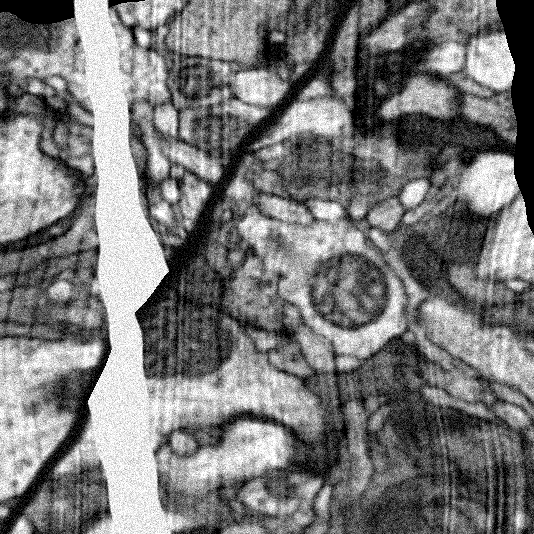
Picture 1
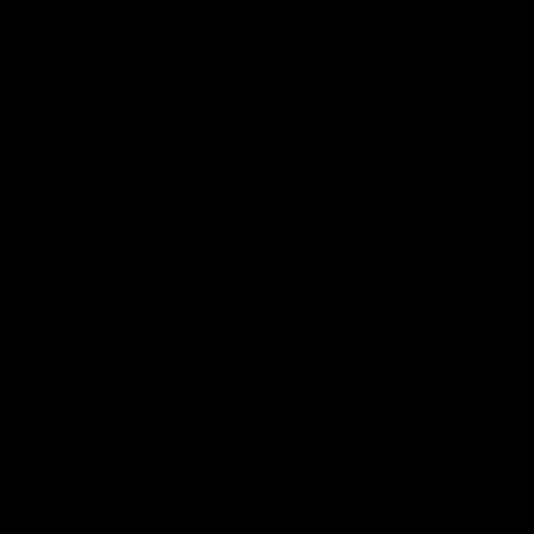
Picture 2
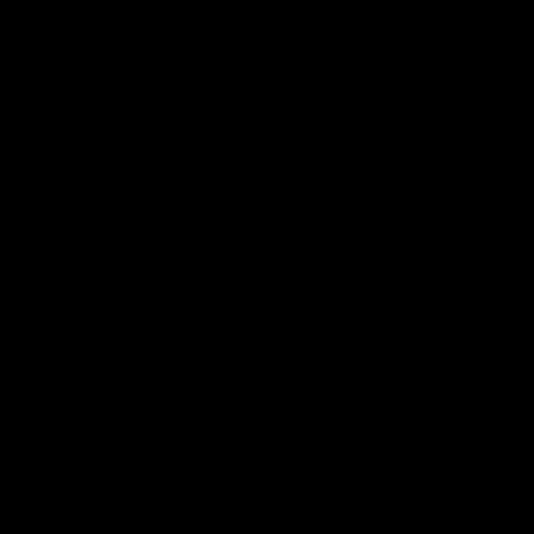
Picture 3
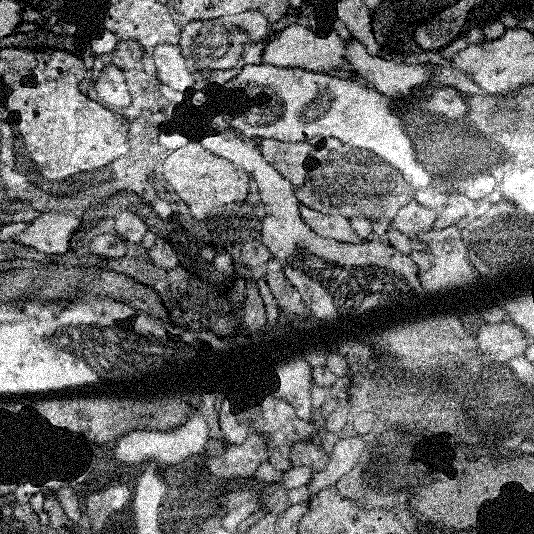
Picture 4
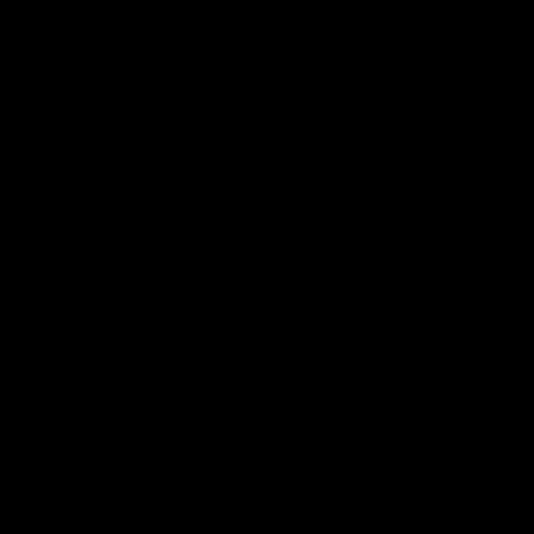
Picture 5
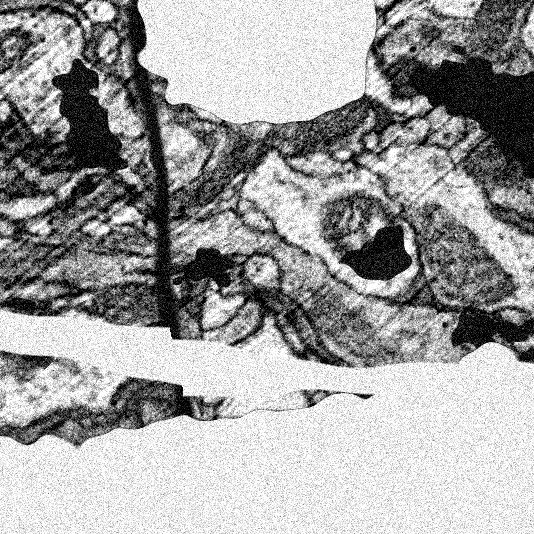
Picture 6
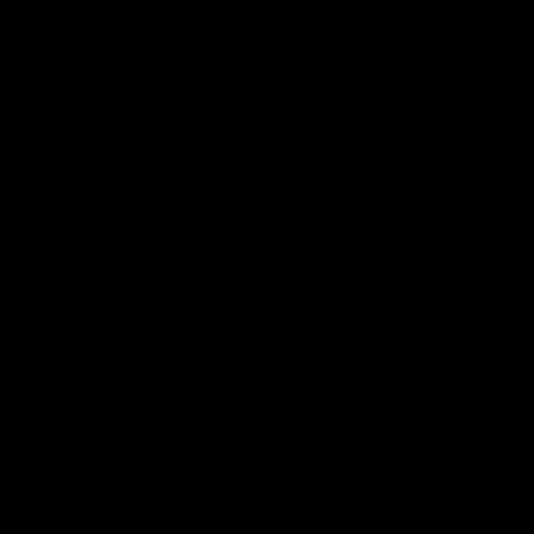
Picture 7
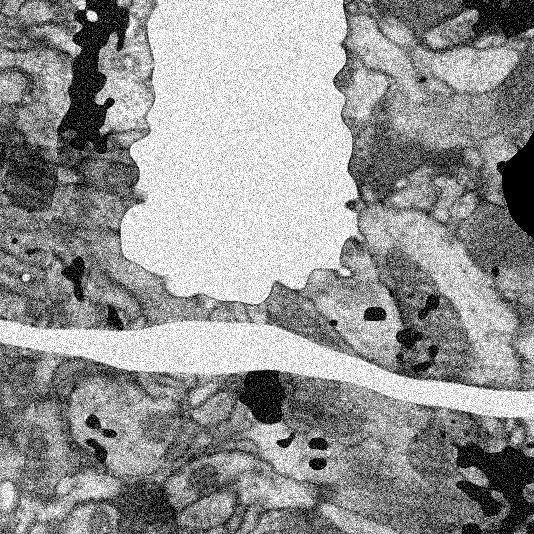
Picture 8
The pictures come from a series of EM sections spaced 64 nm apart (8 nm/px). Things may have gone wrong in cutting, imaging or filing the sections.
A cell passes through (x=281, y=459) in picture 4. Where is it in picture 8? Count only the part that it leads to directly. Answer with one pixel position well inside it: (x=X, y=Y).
(x=258, y=487)

